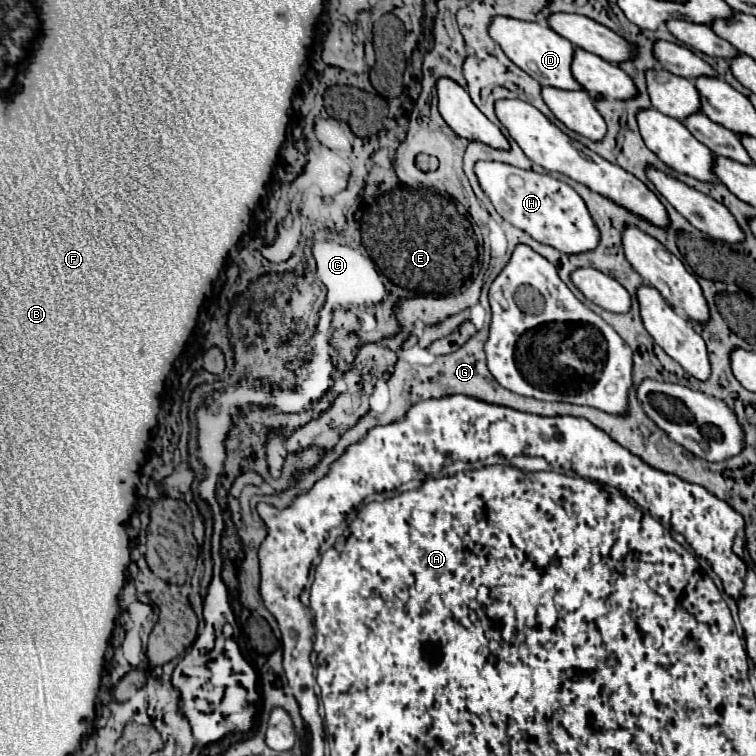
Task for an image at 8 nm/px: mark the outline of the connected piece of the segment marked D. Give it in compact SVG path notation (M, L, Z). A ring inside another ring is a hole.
M497 15L491 19L487 33L495 43L499 43L503 53L517 67L521 67L525 73L529 73L533 79L537 79L541 85L551 85L551 87L559 87L559 89L581 89L571 75L573 45L565 37L561 37L553 29L549 29L547 25Z

